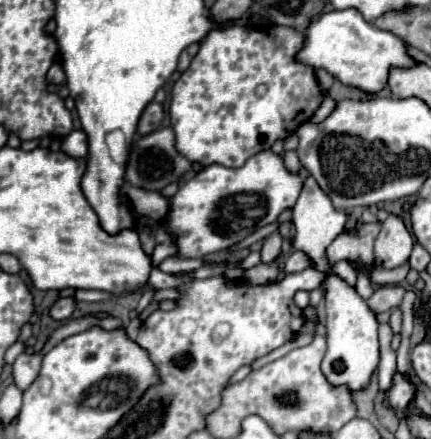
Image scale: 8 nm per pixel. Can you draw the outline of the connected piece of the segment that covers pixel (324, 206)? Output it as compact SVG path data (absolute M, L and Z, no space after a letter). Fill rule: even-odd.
M308 176L304 180L304 186L302 186L302 192L294 204L294 216L292 216L292 222L296 226L296 236L294 236L294 248L296 250L304 250L312 262L314 262L314 268L318 270L326 270L330 272L330 264L326 260L326 246L338 236L344 232L344 224L346 224L346 212L338 212L334 210L330 198L326 198L326 194L322 194L322 188L314 182L312 176Z

